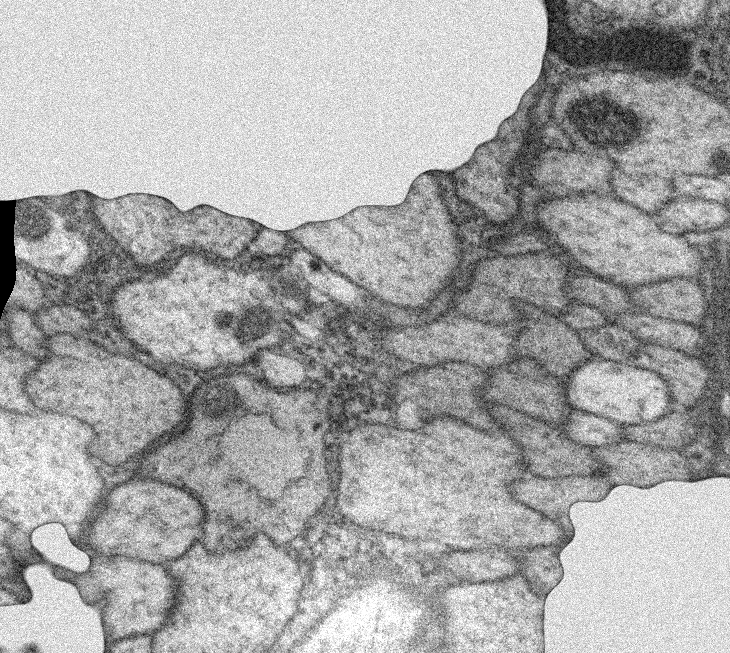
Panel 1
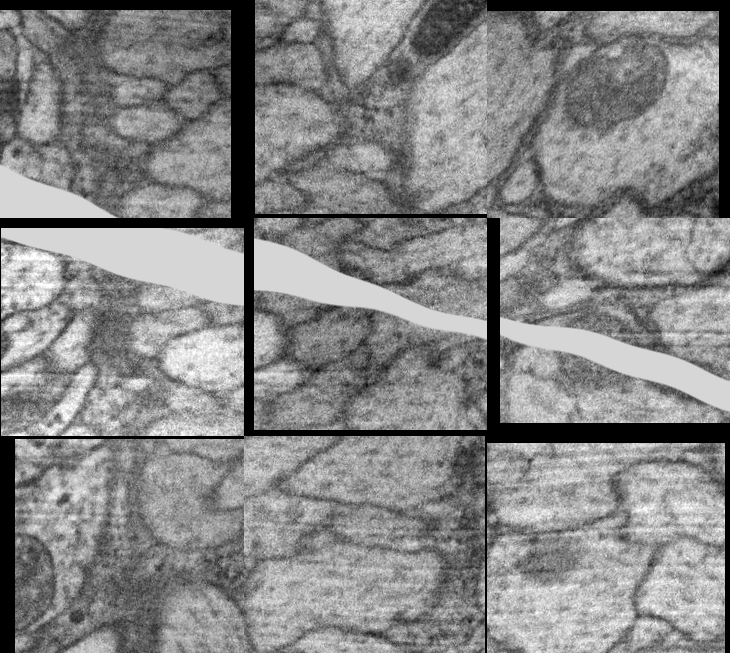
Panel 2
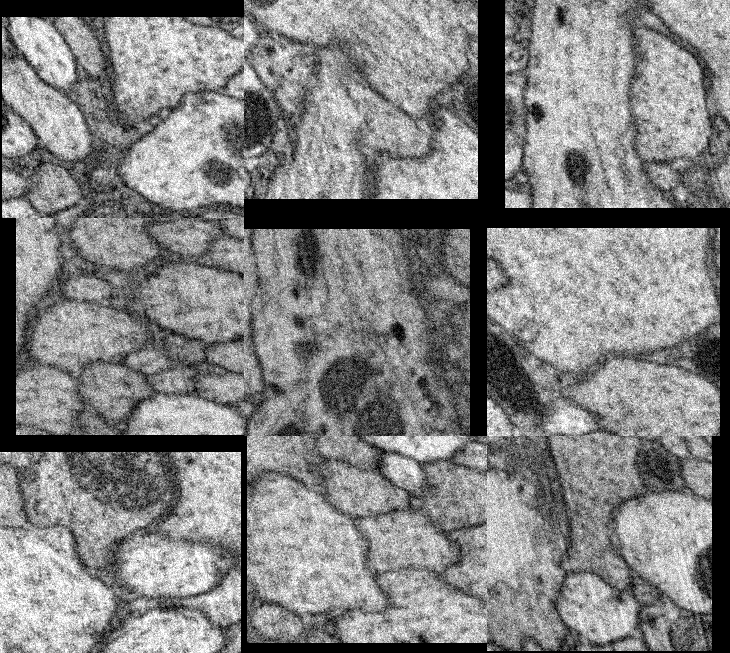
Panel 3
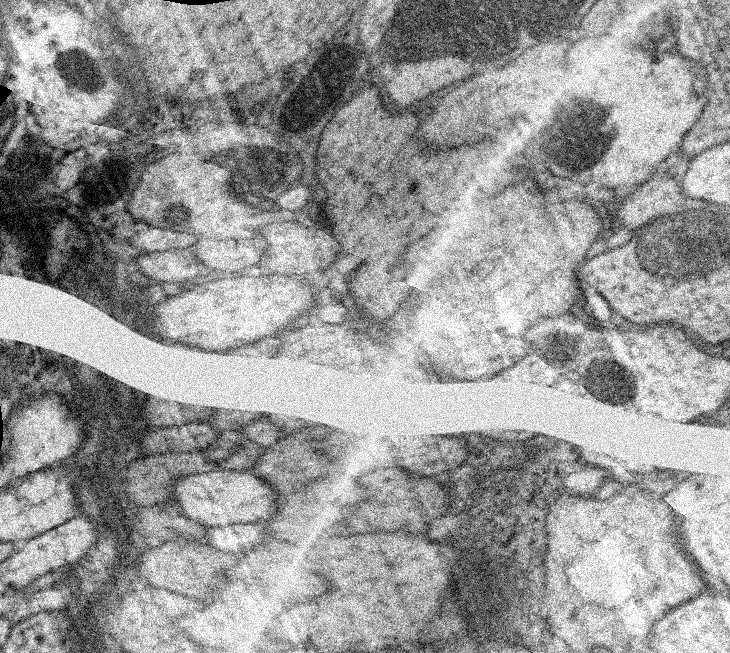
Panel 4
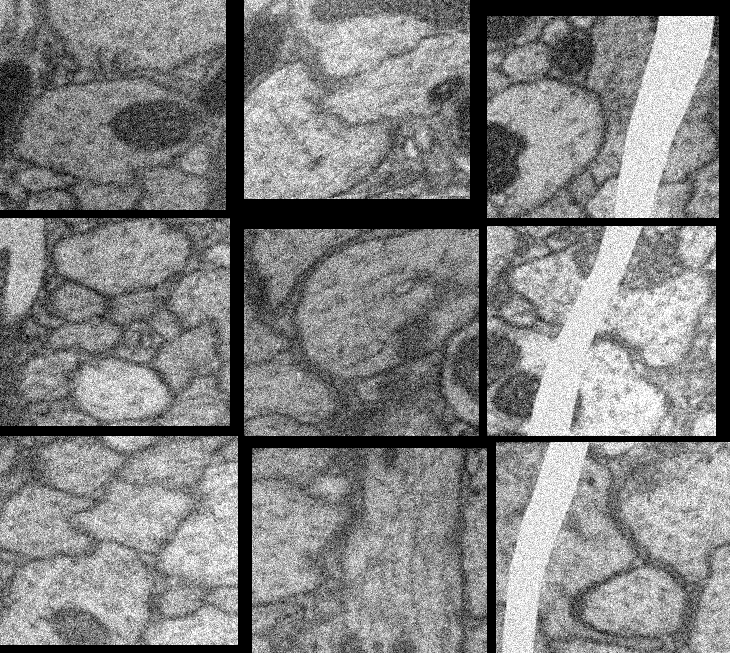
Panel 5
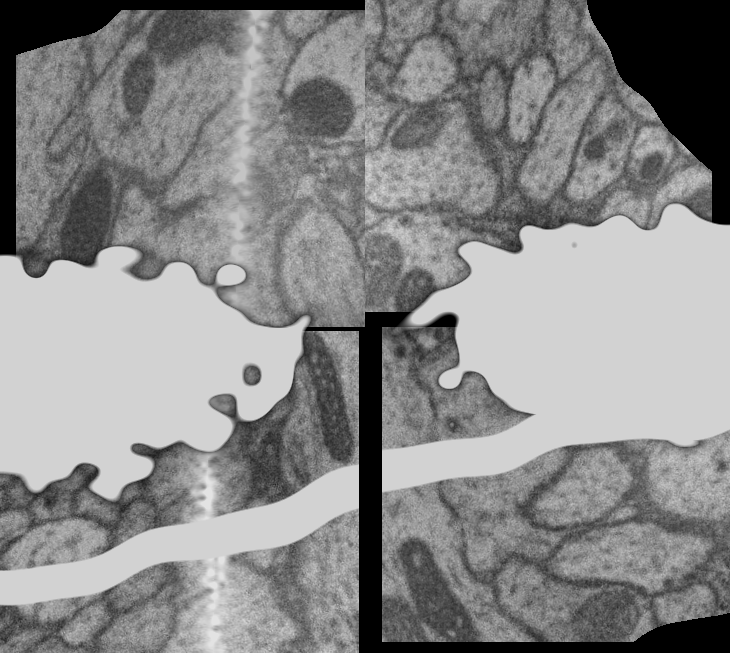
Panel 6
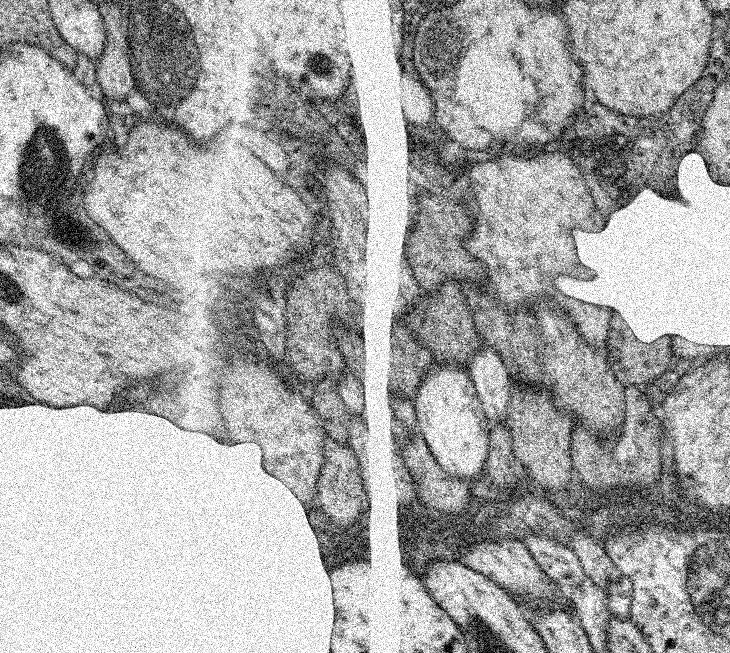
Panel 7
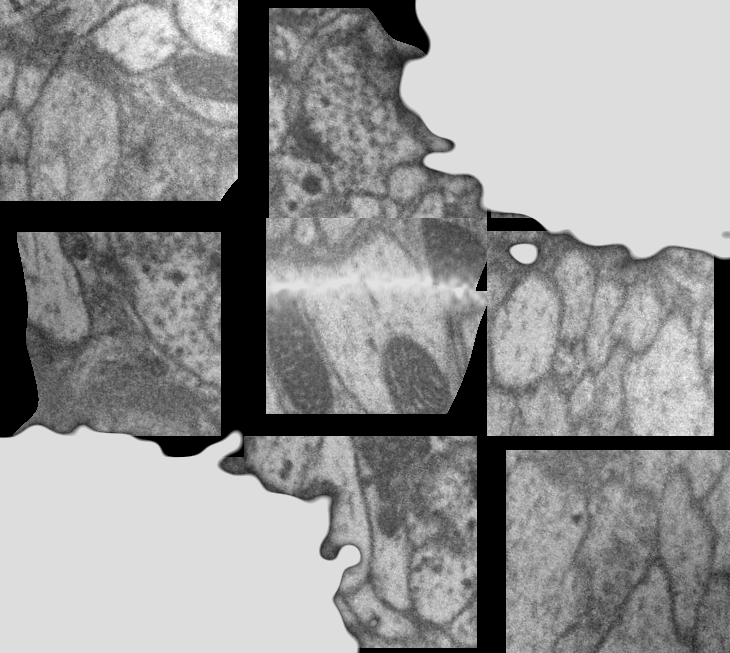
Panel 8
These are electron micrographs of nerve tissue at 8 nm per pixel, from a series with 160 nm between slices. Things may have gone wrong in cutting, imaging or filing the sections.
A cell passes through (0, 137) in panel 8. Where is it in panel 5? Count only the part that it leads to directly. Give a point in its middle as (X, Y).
(103, 200)

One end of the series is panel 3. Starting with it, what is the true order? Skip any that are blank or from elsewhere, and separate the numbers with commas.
3, 6, 5, 4, 1, 7, 2, 8

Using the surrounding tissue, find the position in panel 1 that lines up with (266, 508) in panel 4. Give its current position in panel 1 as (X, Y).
(607, 402)

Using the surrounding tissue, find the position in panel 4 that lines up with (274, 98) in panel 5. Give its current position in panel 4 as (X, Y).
(340, 148)

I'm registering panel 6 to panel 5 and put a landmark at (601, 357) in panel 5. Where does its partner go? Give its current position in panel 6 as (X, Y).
(445, 220)

